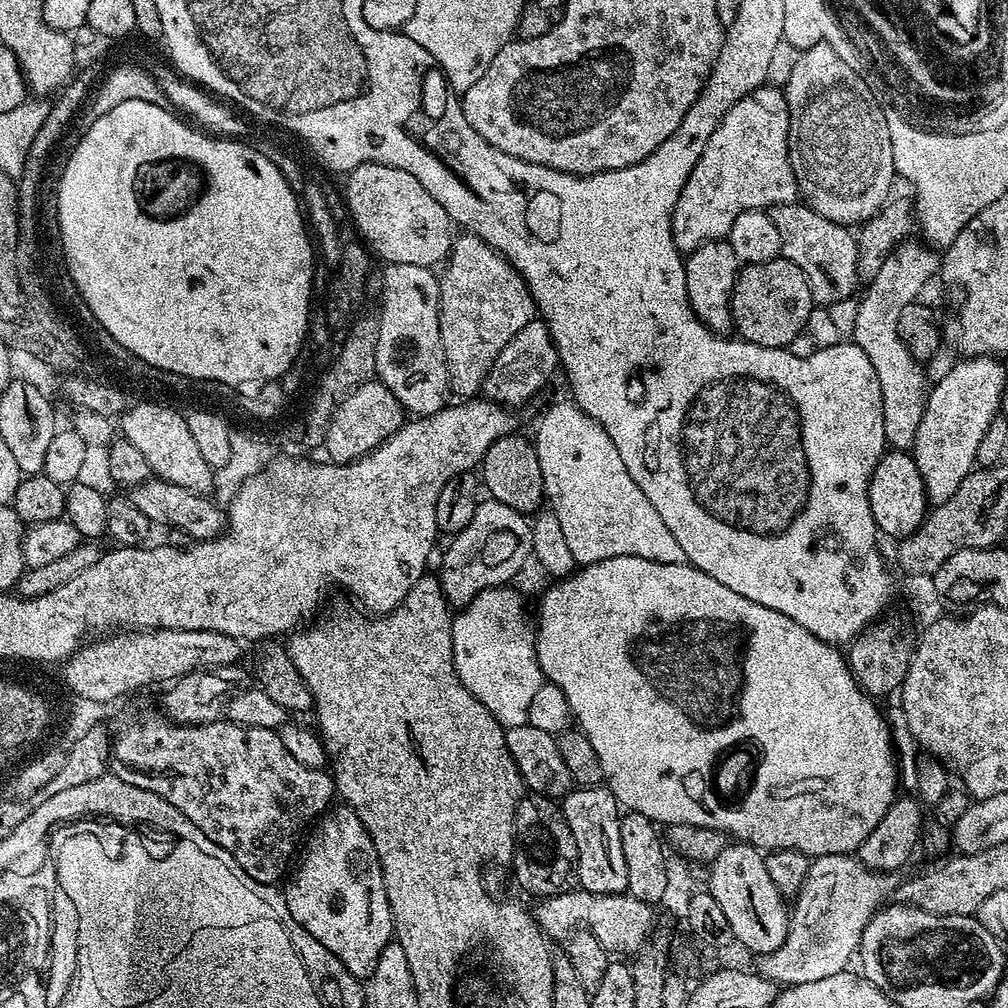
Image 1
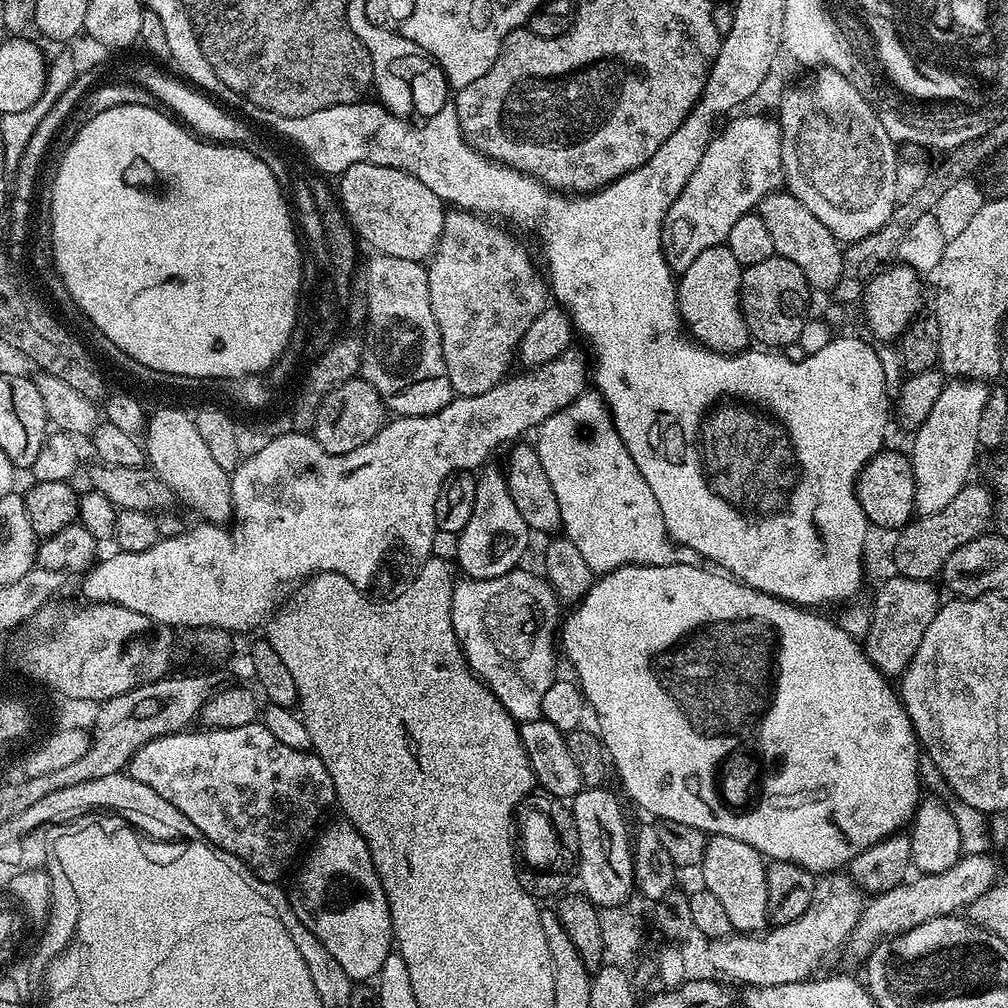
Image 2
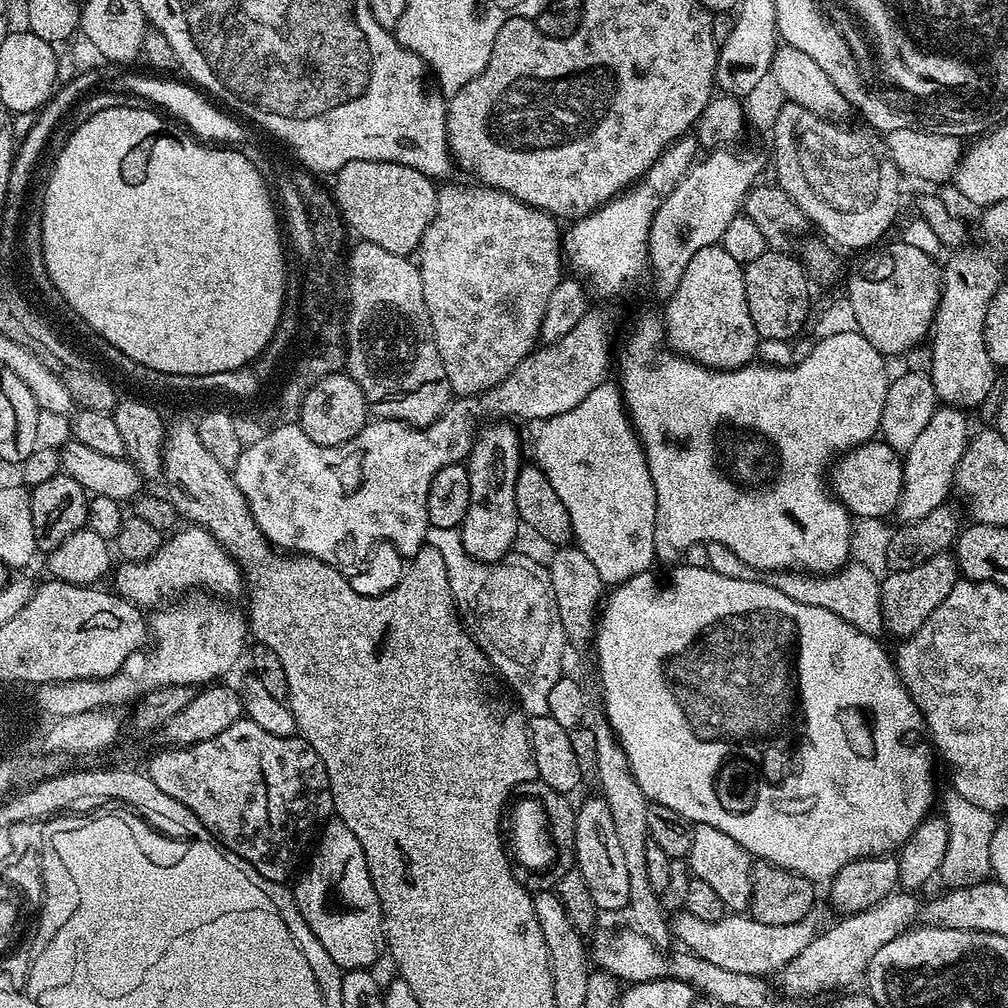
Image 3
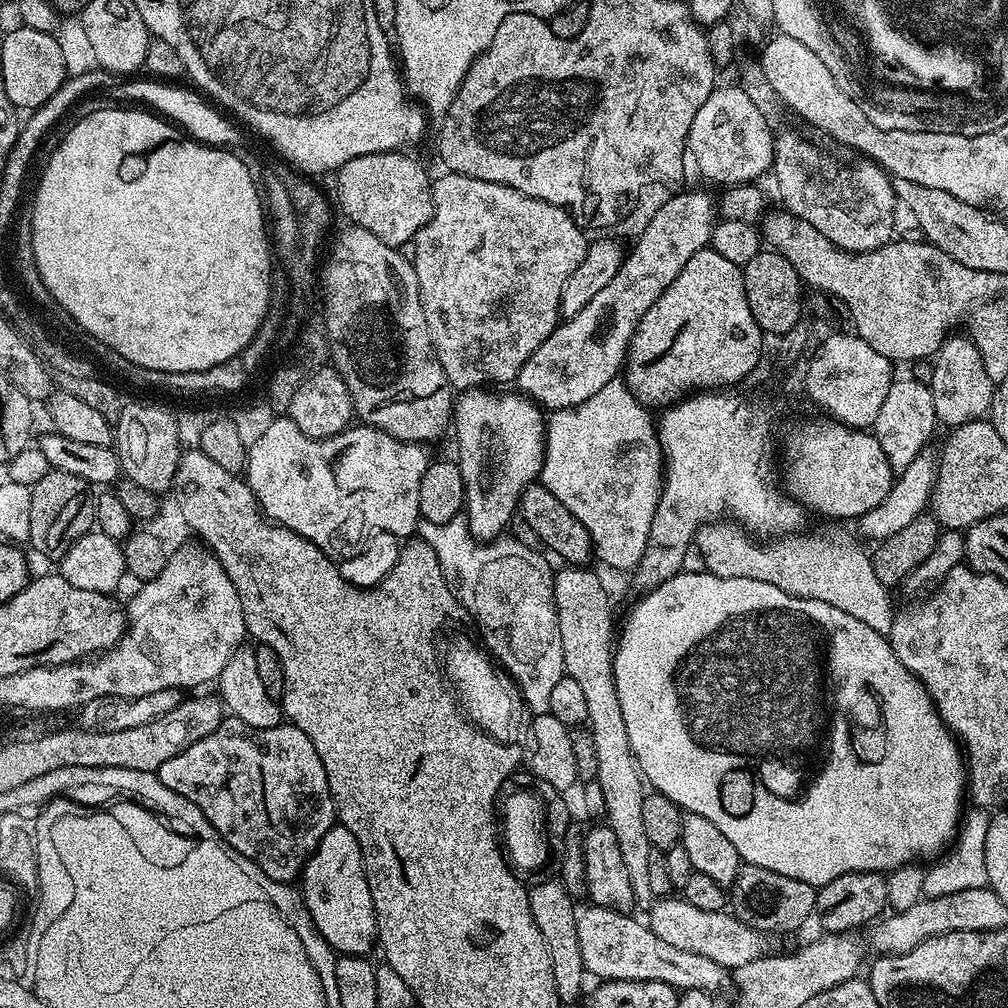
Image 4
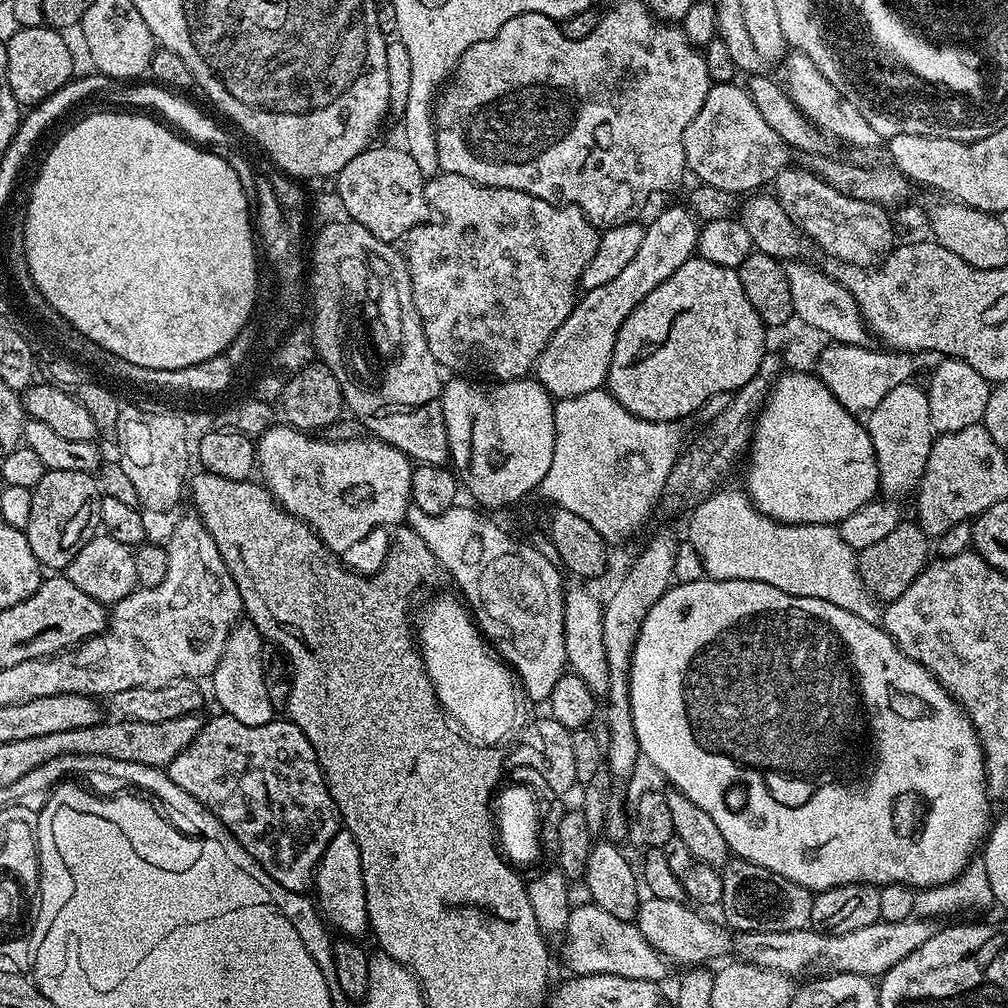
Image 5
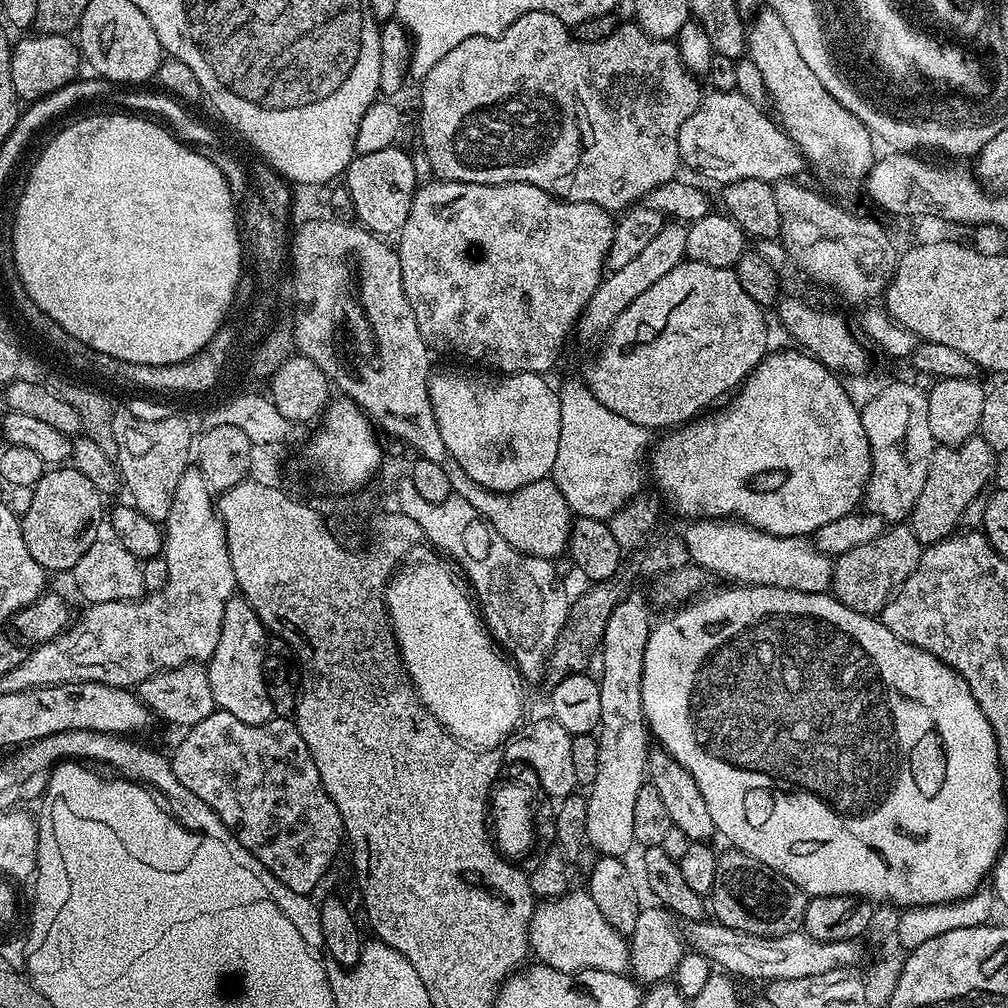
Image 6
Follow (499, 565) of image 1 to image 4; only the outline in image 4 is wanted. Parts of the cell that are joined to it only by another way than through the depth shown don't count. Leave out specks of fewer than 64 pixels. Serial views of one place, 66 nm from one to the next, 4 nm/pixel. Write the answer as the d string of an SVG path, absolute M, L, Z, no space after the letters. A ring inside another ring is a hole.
M484 386L469 388L461 391L454 400L454 432L456 428L456 444L460 447L458 463L466 486L466 519L472 537L481 542L505 535L504 527L511 522L512 516L514 520L517 515L520 495L539 477L540 467L544 464L545 413L527 396L508 391L512 390L489 390Z

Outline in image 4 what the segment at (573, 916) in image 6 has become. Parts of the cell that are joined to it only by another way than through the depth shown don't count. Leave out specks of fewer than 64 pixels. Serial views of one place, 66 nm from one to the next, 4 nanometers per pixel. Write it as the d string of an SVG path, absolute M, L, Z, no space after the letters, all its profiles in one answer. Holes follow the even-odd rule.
M588 906L576 917L578 926L578 946L582 946L582 962L585 973L592 972L601 981L605 980L653 980L666 982L672 988L683 990L693 988L719 994L734 984L734 976L713 959L705 955L692 954L670 946L652 933L643 919L635 920L635 915L615 912L609 908Z

